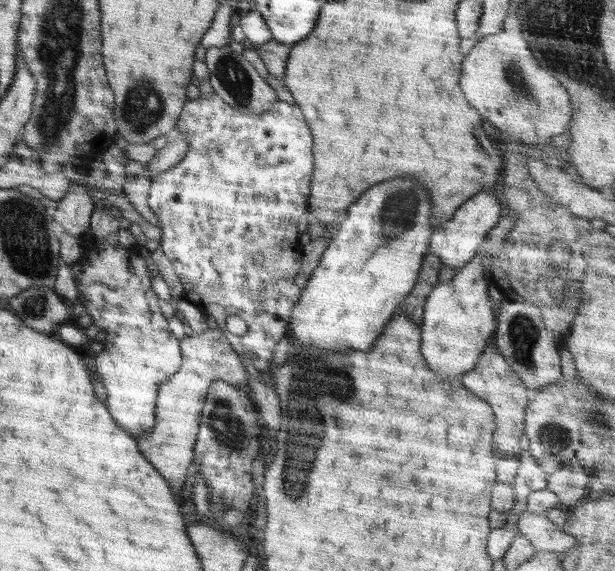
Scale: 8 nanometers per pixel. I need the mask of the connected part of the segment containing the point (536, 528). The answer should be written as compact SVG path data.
M519 515L516 525L518 533L525 535L536 551L548 550L558 554L579 545L573 535L564 533L564 530L555 526L545 515Z

